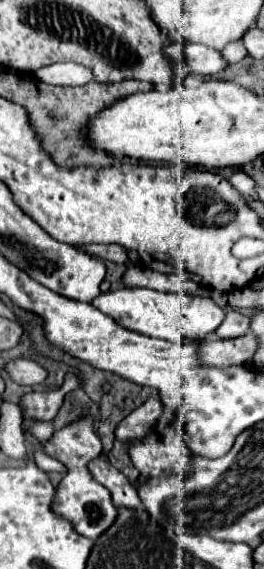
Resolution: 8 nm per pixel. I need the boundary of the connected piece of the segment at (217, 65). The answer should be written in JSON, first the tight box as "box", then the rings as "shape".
{"box":[185,43,229,75],"shape":[[[199,43],[185,45],[185,61],[189,73],[199,73],[199,75],[215,75],[229,65],[221,51]]]}

